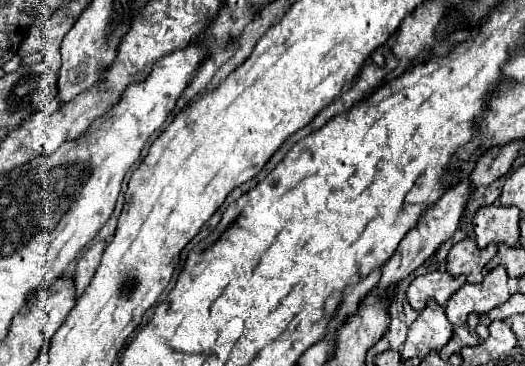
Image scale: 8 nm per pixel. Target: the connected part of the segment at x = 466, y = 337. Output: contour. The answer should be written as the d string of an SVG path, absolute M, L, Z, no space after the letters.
M471 313L465 325L455 327L455 331L453 331L453 339L459 341L461 345L469 345L469 347L479 345L479 337L477 337L477 333L475 333L477 323L479 323L479 315L477 315L477 313Z

